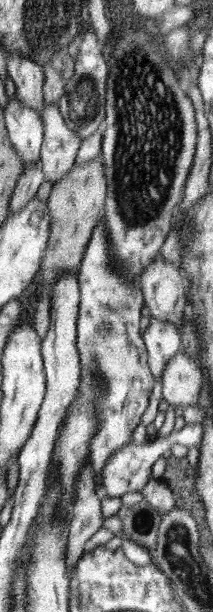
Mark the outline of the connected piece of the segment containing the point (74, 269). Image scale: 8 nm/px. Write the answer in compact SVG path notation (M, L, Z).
M101 153L94 160L90 160L82 166L73 164L72 168L52 186L47 201L52 217L49 240L47 240L47 248L40 271L42 287L40 296L32 308L32 324L41 339L47 335L51 322L52 287L55 285L55 281L59 281L61 275L75 275L75 279L78 279L83 252L87 249L87 243L91 241L91 234L99 223L101 212L104 211L106 193L107 182Z

